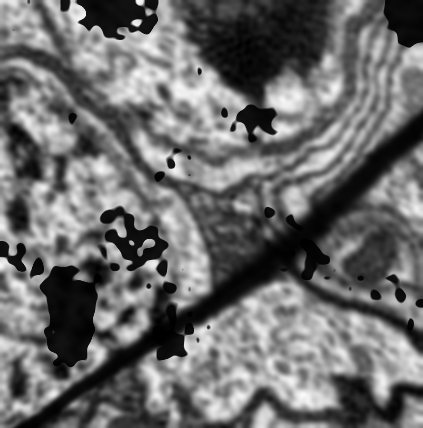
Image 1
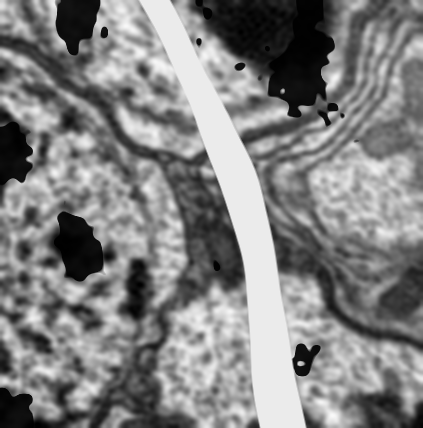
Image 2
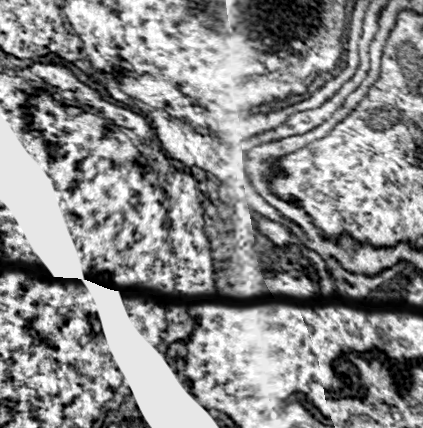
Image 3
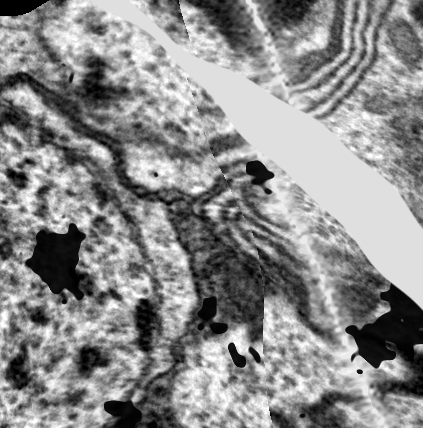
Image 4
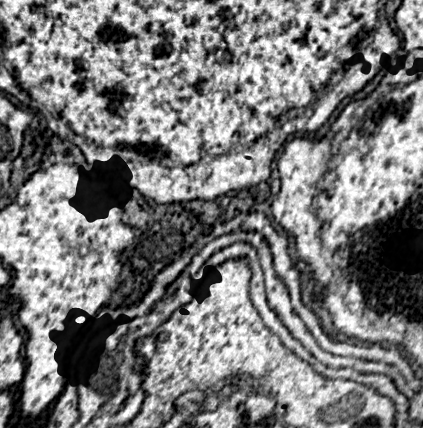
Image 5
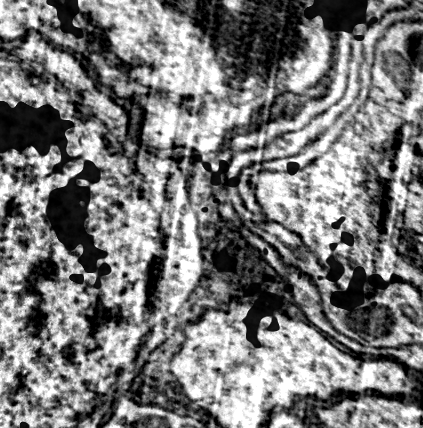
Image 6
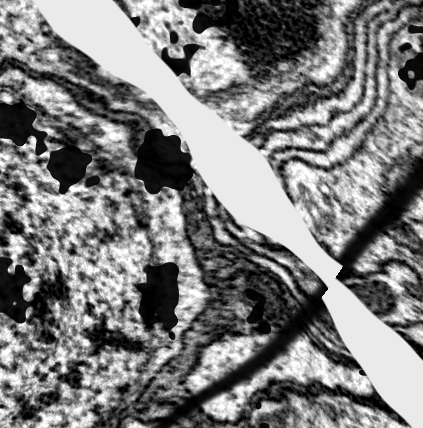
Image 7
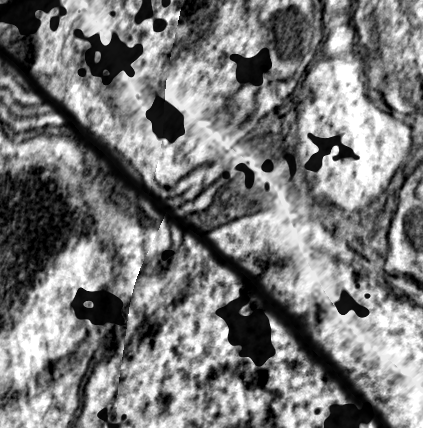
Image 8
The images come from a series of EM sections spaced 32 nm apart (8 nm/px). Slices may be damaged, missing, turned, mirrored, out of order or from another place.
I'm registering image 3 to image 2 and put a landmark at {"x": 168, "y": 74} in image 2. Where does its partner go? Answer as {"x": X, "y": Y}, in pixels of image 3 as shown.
{"x": 204, "y": 87}

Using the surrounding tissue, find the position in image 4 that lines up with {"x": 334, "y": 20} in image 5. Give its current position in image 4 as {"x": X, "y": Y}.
{"x": 0, "y": 147}

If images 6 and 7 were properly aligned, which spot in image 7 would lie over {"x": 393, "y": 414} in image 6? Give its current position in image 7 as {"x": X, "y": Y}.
{"x": 363, "y": 420}

